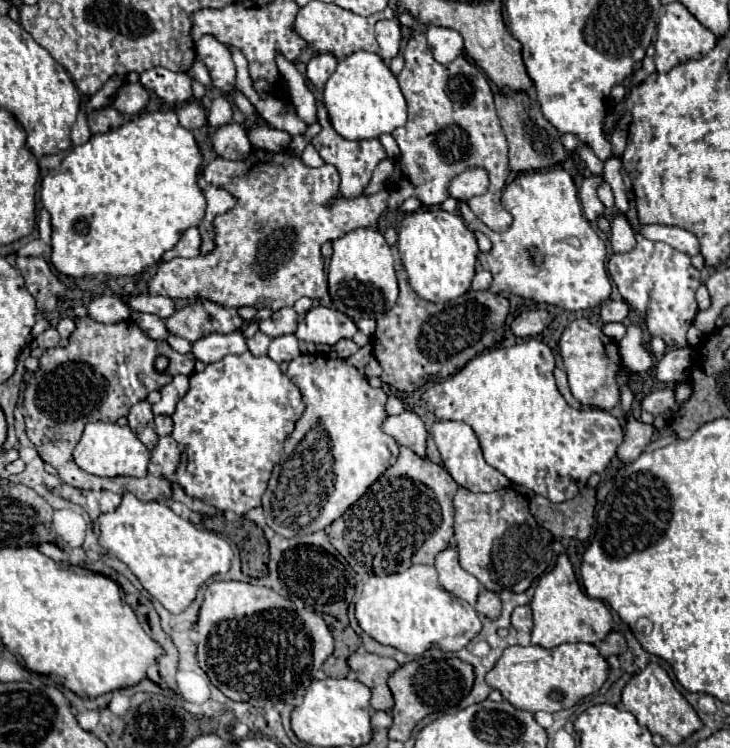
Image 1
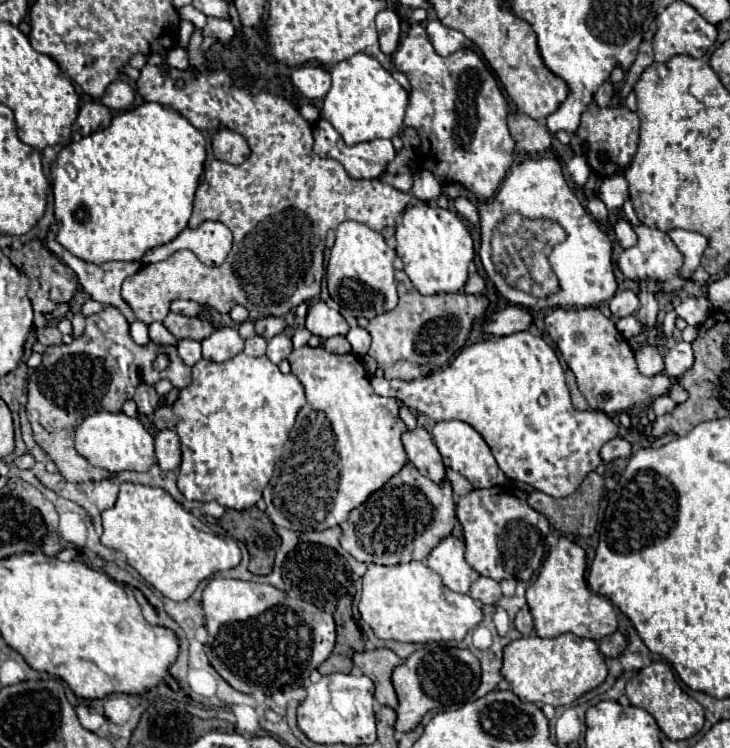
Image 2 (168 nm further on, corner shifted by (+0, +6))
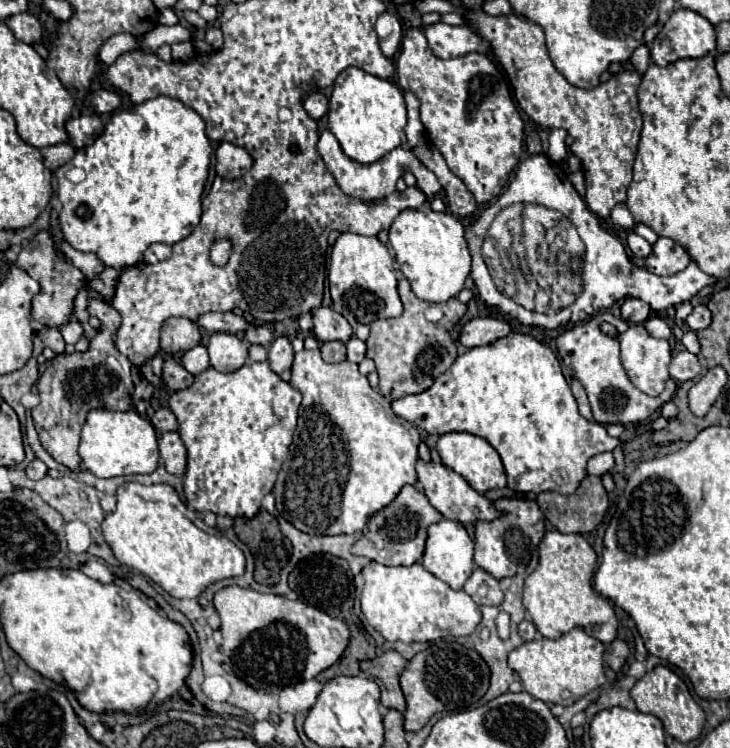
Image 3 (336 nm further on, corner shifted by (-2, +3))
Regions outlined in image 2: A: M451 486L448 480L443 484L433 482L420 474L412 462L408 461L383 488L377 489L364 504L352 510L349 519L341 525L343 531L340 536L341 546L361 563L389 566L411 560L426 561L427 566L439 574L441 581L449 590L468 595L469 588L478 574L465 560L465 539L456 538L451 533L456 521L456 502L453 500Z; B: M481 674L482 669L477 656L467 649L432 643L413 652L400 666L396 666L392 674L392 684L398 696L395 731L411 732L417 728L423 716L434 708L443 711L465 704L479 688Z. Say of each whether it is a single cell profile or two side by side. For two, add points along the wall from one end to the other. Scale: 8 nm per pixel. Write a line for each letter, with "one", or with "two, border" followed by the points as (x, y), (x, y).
A: two, border (451, 534), (449, 533), (426, 556), (426, 560)
B: one

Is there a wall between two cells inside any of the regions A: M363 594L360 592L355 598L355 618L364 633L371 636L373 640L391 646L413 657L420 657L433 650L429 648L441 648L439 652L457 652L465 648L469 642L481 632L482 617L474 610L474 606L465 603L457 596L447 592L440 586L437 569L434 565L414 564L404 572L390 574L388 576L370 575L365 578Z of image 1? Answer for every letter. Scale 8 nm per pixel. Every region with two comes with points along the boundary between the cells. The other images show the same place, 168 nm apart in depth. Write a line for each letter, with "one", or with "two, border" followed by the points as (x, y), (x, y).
A: one

